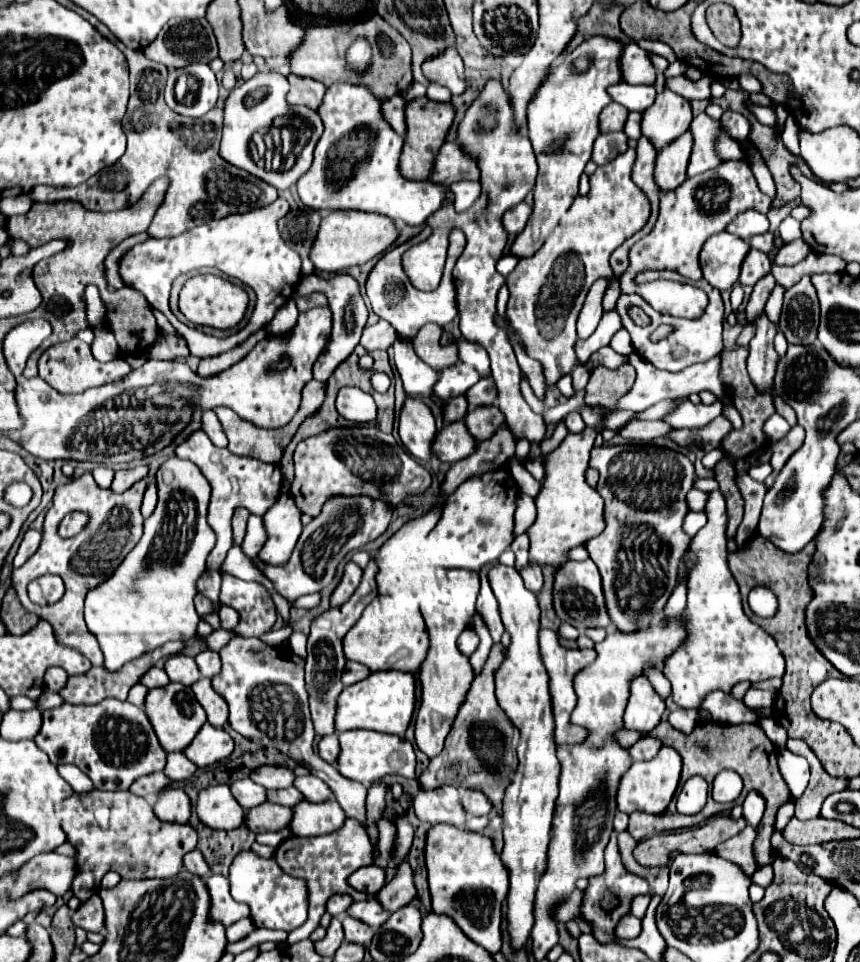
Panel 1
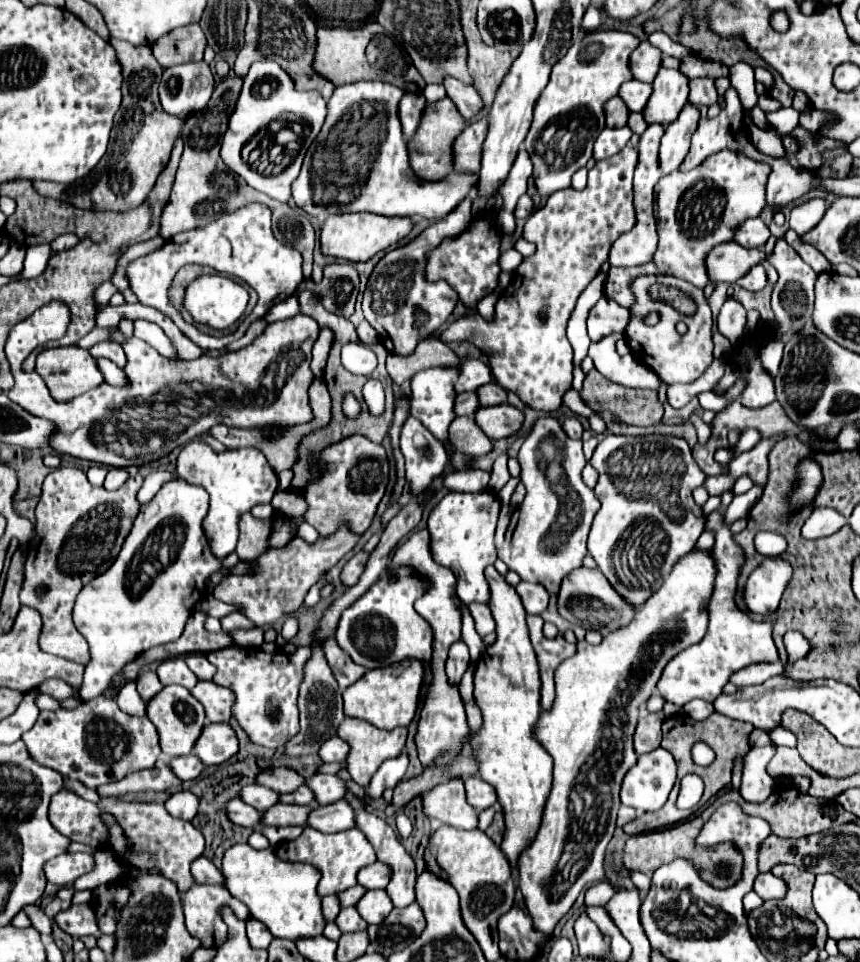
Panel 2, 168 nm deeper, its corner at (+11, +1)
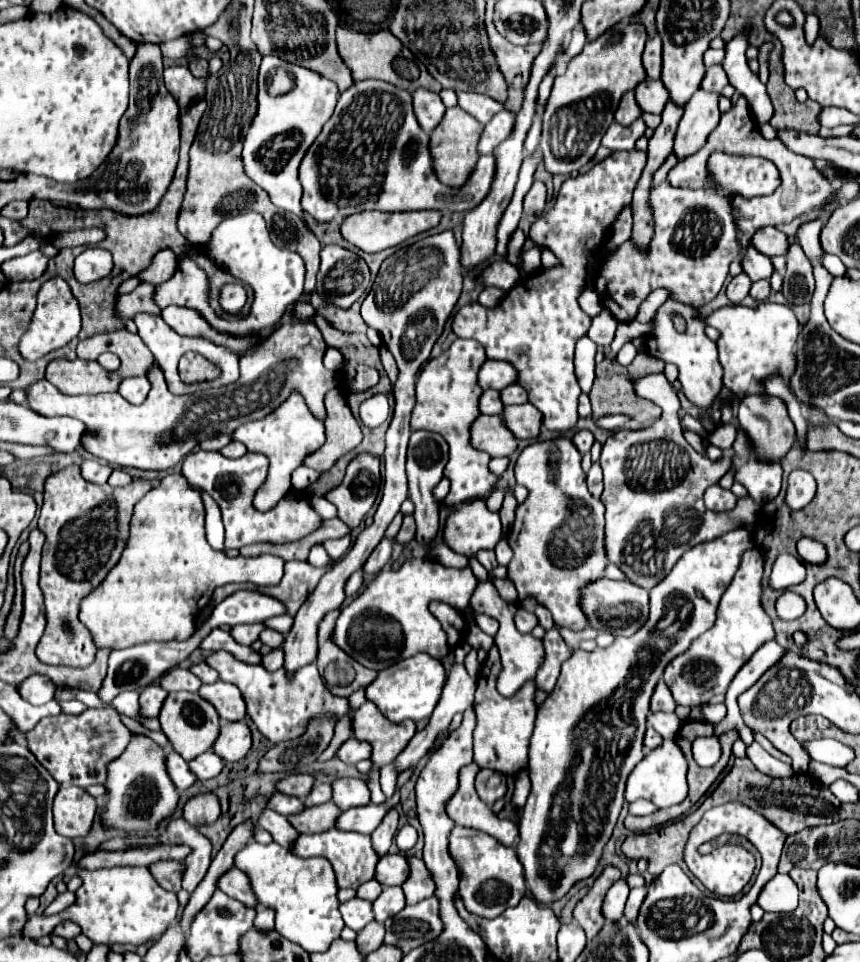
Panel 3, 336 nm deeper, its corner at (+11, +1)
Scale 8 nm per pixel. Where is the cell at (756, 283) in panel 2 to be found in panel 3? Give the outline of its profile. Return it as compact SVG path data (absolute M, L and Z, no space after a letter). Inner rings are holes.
M759 279L759 281L753 281L749 295L751 295L753 299L757 299L757 301L765 301L765 299L771 295L771 287L769 287L769 281L767 281L767 279Z

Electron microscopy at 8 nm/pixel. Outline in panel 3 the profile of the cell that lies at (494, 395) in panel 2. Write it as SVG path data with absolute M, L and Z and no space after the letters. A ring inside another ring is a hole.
M507 385L501 389L501 401L503 405L517 405L517 403L527 403L527 393L519 385Z

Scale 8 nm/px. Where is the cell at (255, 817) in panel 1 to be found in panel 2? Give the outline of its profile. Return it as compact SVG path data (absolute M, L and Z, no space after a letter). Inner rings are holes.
M279 803L279 805L273 805L271 809L265 811L263 825L279 825L279 827L299 825L299 827L305 827L309 813L317 807L319 807L319 803L309 803L309 805L303 805L303 807Z

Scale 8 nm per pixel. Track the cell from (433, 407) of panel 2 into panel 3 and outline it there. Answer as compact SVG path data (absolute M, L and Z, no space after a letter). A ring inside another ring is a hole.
M455 341L443 355L431 359L417 377L417 405L411 415L411 429L435 431L449 443L449 463L445 467L445 477L451 479L451 491L443 499L449 507L457 507L463 501L469 501L473 497L487 497L489 489L493 489L497 483L497 475L493 475L487 469L489 455L485 455L485 451L477 451L469 445L469 425L471 425L473 417L479 415L477 397L481 395L481 389L477 385L477 369L481 367L483 361L485 361L485 351L477 341Z

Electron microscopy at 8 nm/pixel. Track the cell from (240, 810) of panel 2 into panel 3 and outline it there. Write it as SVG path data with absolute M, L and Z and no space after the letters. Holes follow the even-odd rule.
M263 809L257 817L257 827L265 829L271 833L273 841L277 841L279 845L291 849L293 847L293 841L299 837L299 833L291 827L291 823L287 821L285 815L279 815L271 809Z

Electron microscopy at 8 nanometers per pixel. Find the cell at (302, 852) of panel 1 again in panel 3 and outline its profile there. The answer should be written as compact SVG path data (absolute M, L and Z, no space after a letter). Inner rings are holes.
M327 829L325 833L315 833L315 835L299 835L291 849L297 857L325 857L333 865L335 877L337 877L337 887L349 887L357 889L361 883L373 879L375 875L375 865L379 861L379 853L373 849L371 837L361 835L361 833L345 833L339 829Z

